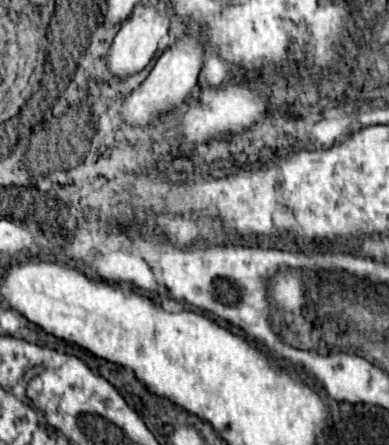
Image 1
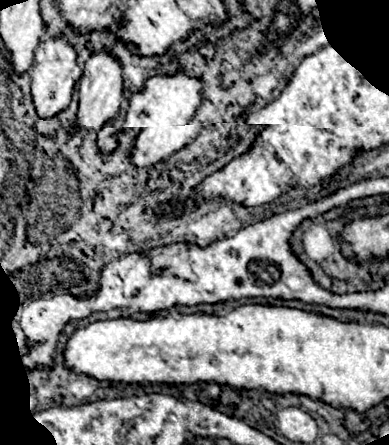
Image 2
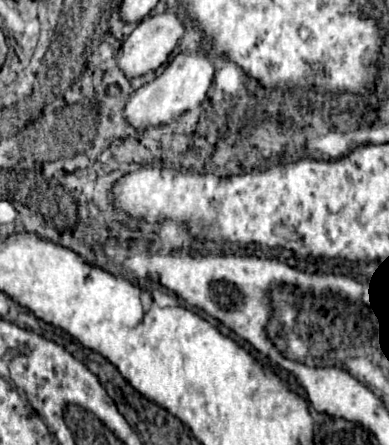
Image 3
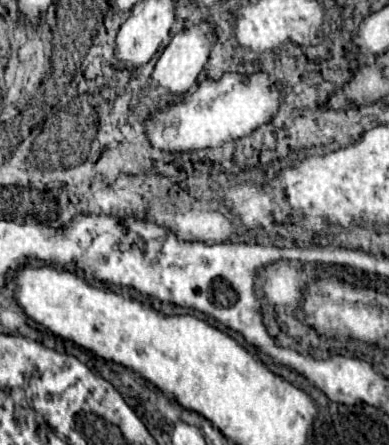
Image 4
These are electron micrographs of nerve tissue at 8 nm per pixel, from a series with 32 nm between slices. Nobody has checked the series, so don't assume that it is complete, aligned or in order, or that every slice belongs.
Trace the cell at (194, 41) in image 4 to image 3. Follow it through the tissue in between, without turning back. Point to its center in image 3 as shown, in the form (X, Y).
(181, 89)

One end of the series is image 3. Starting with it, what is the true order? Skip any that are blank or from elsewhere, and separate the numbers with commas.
3, 1, 2, 4

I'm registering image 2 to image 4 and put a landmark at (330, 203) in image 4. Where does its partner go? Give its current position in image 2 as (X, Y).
(321, 146)

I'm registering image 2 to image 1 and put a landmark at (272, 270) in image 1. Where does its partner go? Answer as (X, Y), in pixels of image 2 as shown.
(298, 231)

